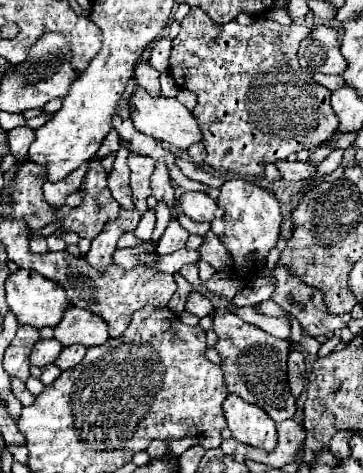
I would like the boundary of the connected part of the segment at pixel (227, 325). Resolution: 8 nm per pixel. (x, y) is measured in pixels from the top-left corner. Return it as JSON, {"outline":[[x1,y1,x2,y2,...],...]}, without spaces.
{"outline":[[218,308,212,330,218,336,216,350,222,358,220,368,224,372,228,390,232,394,238,394,246,402,260,406,274,422,292,418,296,412,296,398,290,394,290,388,288,388,286,362,294,344,290,340,270,336,262,328,244,322,242,318,238,318,226,308]]}

